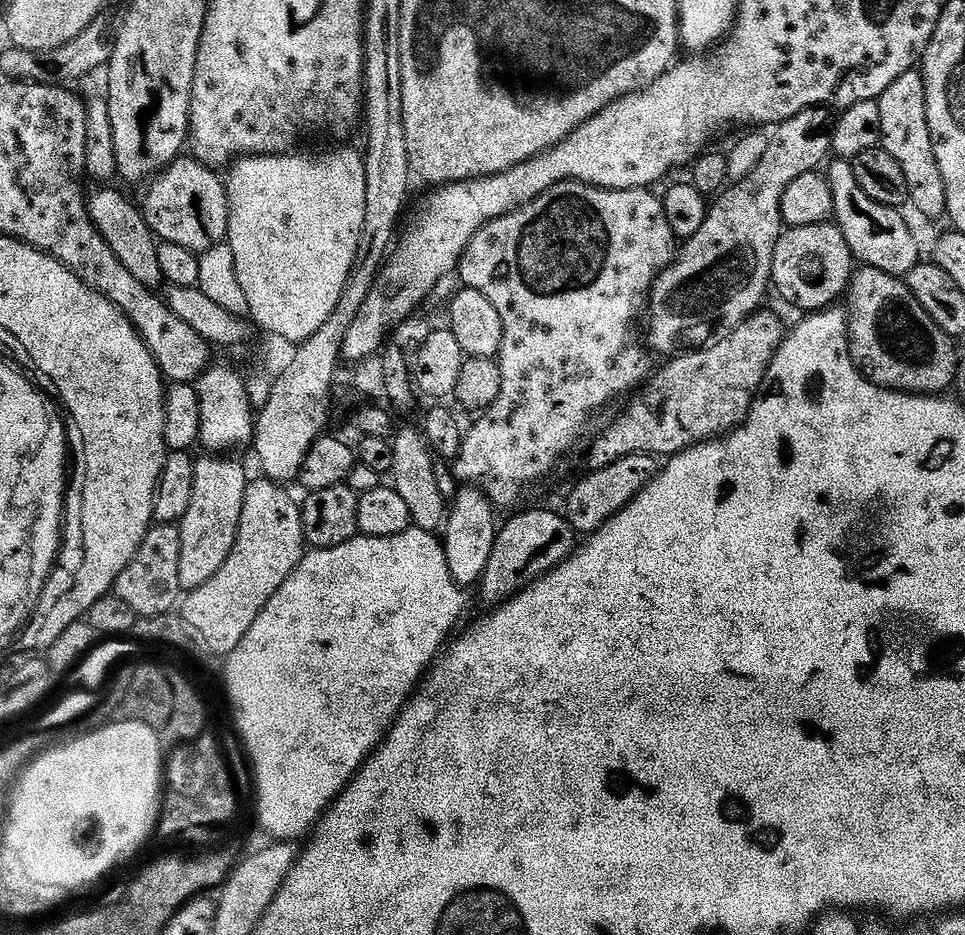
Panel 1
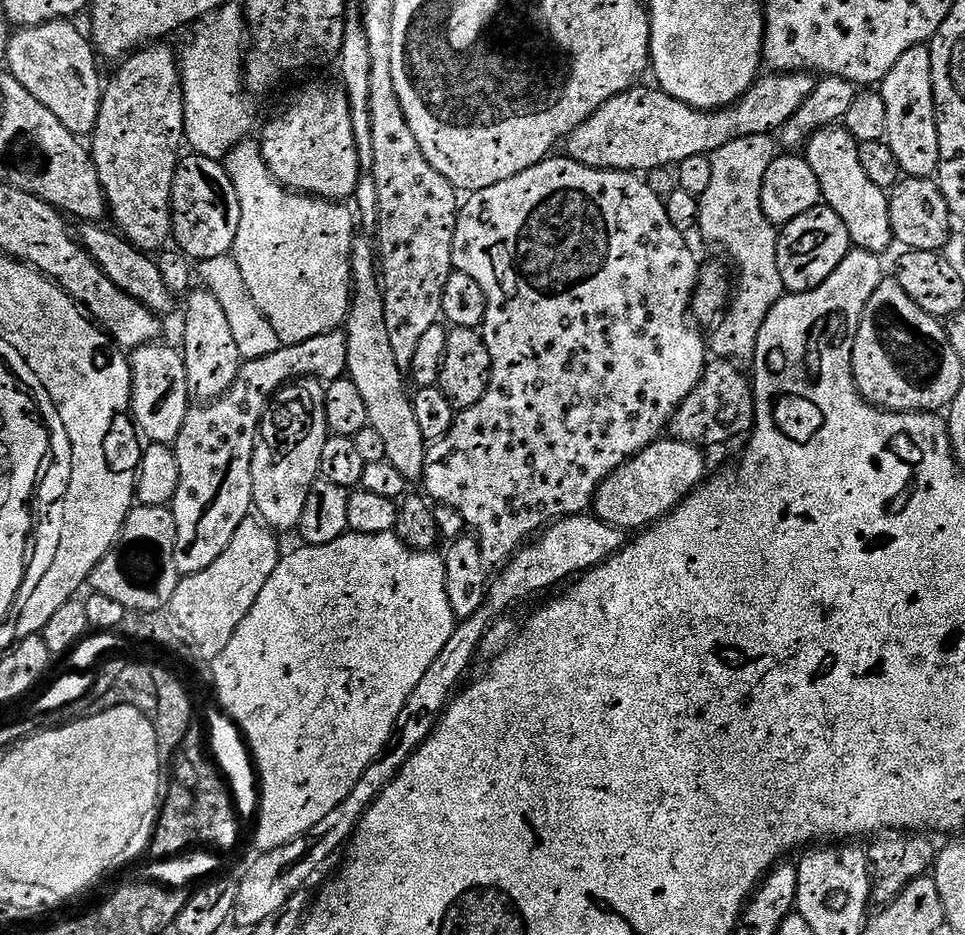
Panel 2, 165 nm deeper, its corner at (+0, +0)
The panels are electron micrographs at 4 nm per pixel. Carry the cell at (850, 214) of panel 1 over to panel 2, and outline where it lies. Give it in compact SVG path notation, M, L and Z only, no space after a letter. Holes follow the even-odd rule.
M843 126L823 128L815 132L806 145L806 159L818 186L823 203L846 222L853 245L861 253L883 254L894 244L890 222L889 193L870 182L866 170L862 170L862 161L858 159L859 143L848 129Z

